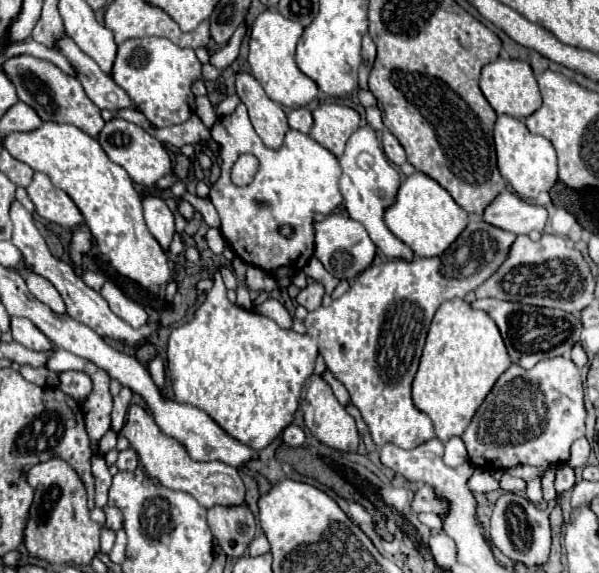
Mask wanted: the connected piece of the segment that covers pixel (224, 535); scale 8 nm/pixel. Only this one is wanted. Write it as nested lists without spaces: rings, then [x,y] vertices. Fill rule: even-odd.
[[[213,505],[207,511],[207,523],[219,547],[229,557],[241,557],[255,537],[257,521],[249,505]]]

